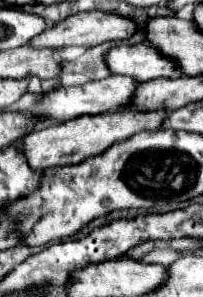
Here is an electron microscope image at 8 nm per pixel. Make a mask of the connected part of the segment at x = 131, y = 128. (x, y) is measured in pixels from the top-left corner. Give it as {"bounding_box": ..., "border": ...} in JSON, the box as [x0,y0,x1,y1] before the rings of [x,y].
{"bounding_box":[21,107,165,169],"border":[[[133,107],[119,109],[115,113],[101,113],[101,115],[81,115],[69,121],[61,121],[43,129],[35,129],[29,135],[21,139],[21,149],[25,151],[25,157],[33,169],[49,169],[49,167],[61,167],[61,165],[77,165],[79,161],[85,161],[87,157],[95,157],[97,153],[105,153],[109,145],[117,141],[129,139],[133,133],[139,133],[141,129],[159,129],[161,121],[165,121],[165,111],[139,111]]]}

